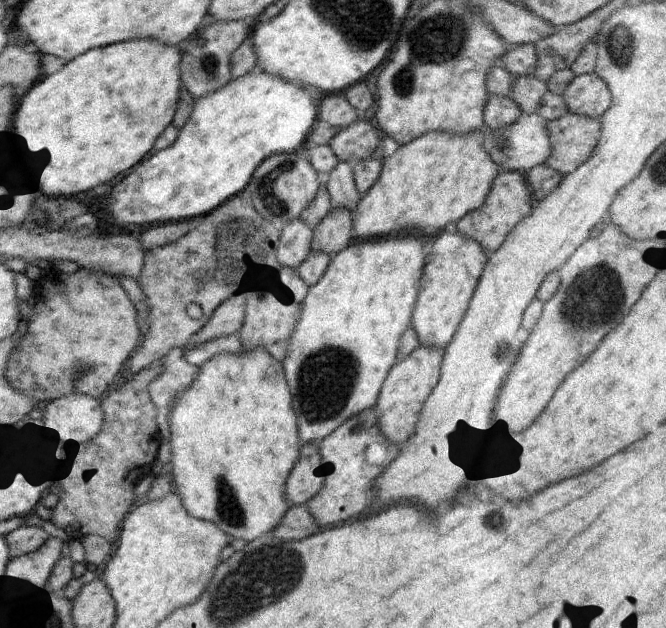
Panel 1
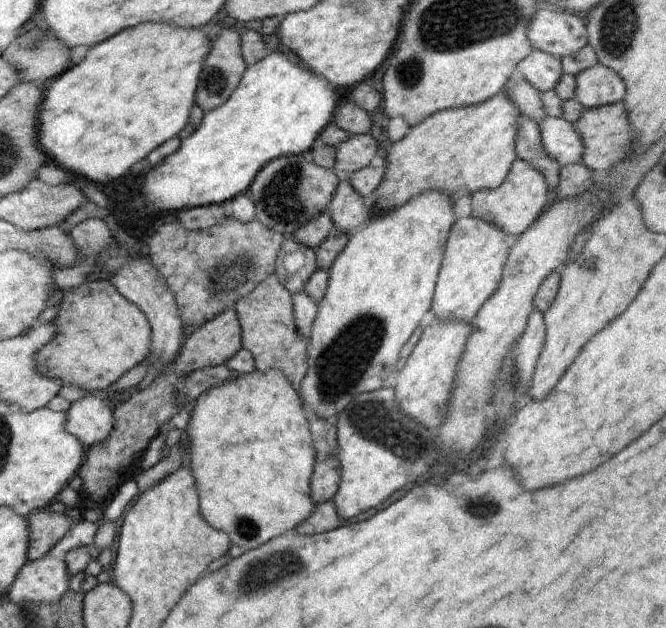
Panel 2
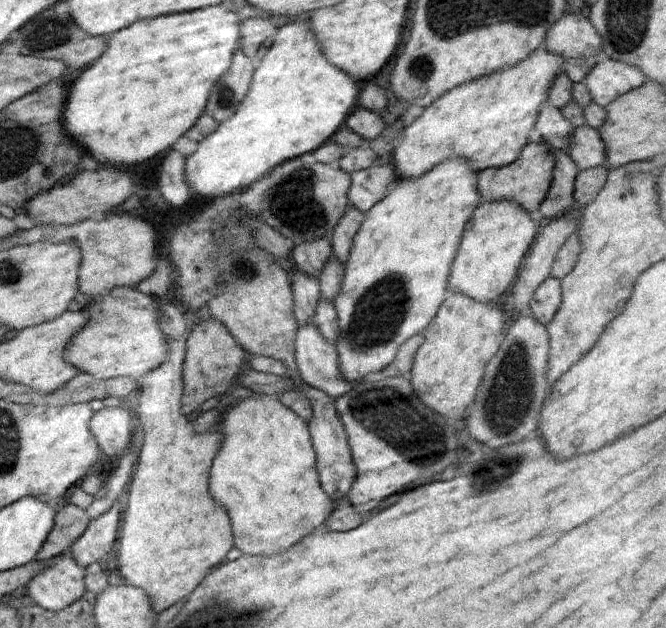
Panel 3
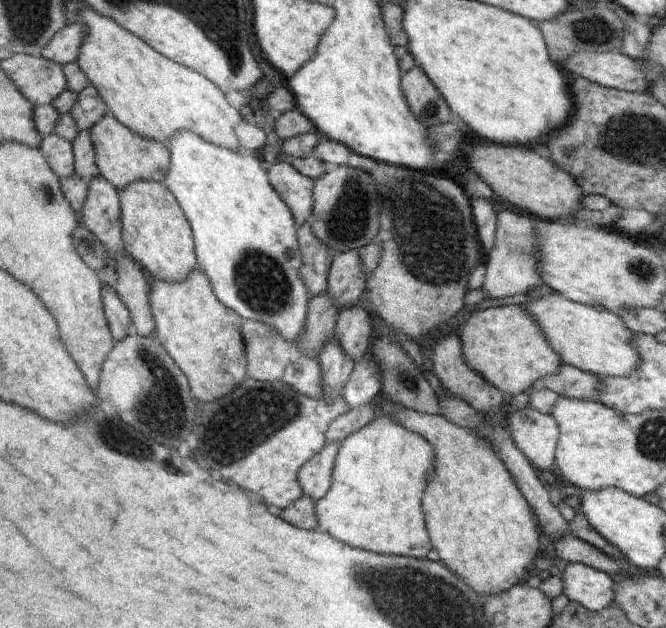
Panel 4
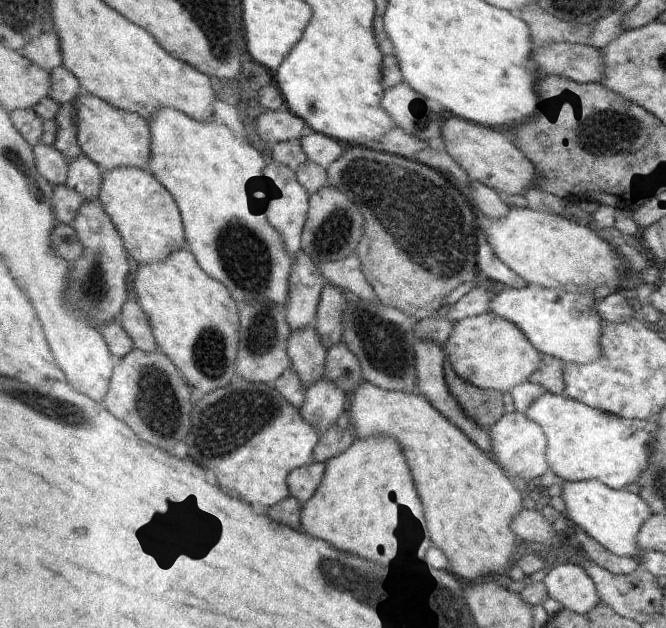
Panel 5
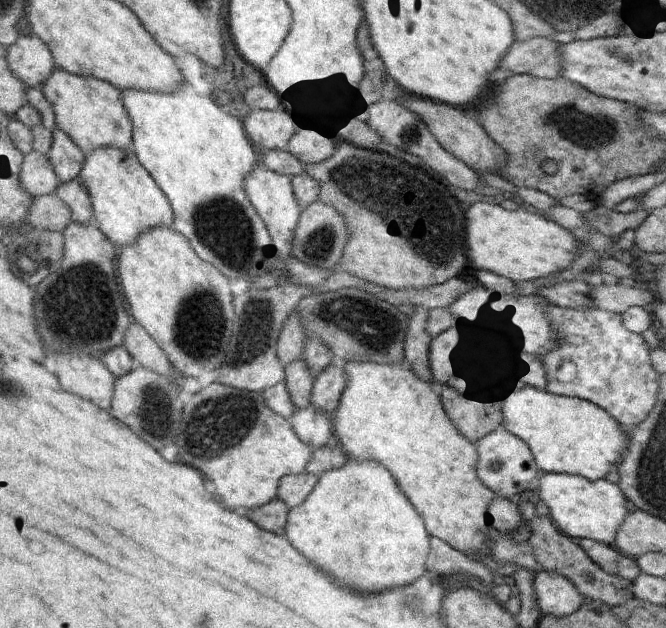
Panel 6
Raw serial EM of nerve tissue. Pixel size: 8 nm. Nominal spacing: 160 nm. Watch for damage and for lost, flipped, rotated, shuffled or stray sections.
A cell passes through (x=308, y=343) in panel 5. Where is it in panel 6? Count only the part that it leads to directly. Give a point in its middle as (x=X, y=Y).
(x=297, y=379)

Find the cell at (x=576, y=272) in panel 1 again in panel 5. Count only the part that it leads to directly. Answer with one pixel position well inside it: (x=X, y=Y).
(x=18, y=220)

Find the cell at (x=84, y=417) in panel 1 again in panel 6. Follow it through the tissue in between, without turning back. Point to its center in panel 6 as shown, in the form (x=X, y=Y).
(x=504, y=463)

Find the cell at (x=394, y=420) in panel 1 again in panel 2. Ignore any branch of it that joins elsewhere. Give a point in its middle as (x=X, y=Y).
(x=422, y=388)

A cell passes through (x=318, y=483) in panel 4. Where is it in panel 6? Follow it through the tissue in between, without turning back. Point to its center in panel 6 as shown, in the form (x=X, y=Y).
(x=293, y=490)

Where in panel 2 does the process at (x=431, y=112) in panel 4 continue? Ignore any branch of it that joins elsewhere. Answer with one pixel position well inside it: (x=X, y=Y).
(x=221, y=70)

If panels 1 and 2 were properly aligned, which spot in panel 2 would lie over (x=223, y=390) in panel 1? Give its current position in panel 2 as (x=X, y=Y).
(x=223, y=390)

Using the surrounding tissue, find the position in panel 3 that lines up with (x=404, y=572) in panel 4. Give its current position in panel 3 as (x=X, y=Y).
(x=261, y=572)

